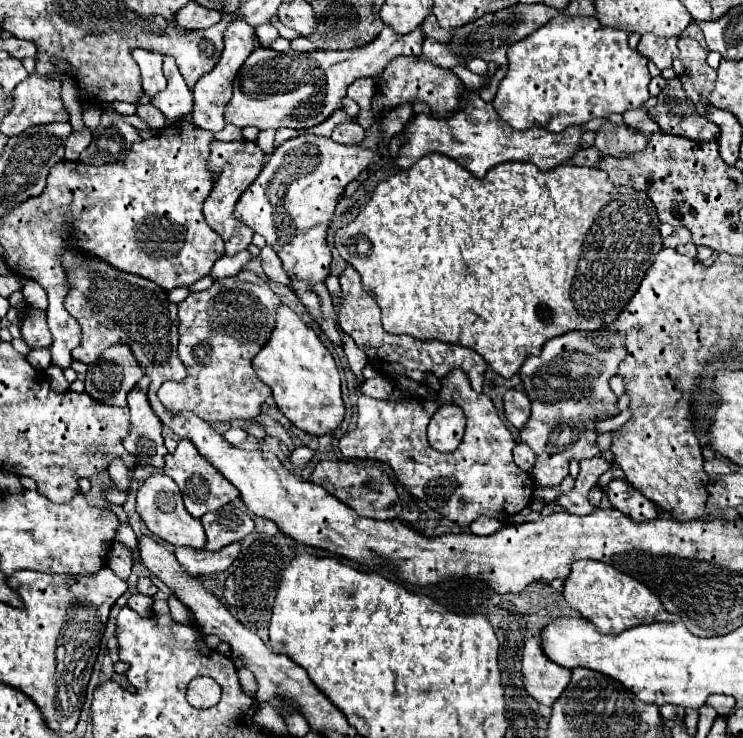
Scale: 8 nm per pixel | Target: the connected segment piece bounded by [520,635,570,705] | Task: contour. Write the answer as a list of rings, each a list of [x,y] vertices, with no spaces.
[[[538,635],[526,641],[520,671],[524,689],[542,705],[552,705],[562,695],[570,681],[570,671],[560,665],[554,665],[544,655]]]

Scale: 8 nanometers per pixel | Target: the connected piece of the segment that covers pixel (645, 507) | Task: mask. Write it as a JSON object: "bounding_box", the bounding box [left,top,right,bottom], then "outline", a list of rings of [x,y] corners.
{"bounding_box":[606,481,658,521],"outline":[[[612,481],[606,495],[610,497],[610,503],[614,509],[624,511],[632,517],[632,521],[652,521],[658,519],[658,509],[652,501],[648,501],[640,491],[636,491],[626,481]]]}

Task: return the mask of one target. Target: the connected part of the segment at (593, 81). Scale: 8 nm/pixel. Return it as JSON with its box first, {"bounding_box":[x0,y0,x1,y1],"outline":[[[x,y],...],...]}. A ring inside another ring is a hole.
{"bounding_box":[492,15,652,133],"outline":[[[558,15],[538,31],[514,43],[508,49],[508,59],[508,71],[498,85],[492,105],[496,113],[514,129],[528,129],[538,125],[552,133],[560,133],[570,125],[584,125],[596,117],[638,109],[650,99],[648,83],[652,77],[648,73],[648,59],[628,47],[626,31],[604,27],[596,17]]]}

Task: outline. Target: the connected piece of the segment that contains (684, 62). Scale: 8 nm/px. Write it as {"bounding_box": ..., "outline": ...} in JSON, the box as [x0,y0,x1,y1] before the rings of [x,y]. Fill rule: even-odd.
{"bounding_box":[674,39,716,115],"outline":[[[678,39],[680,55],[674,61],[674,71],[684,85],[686,95],[694,101],[696,111],[706,115],[708,97],[714,89],[716,71],[706,63],[706,51],[694,39]]]}

